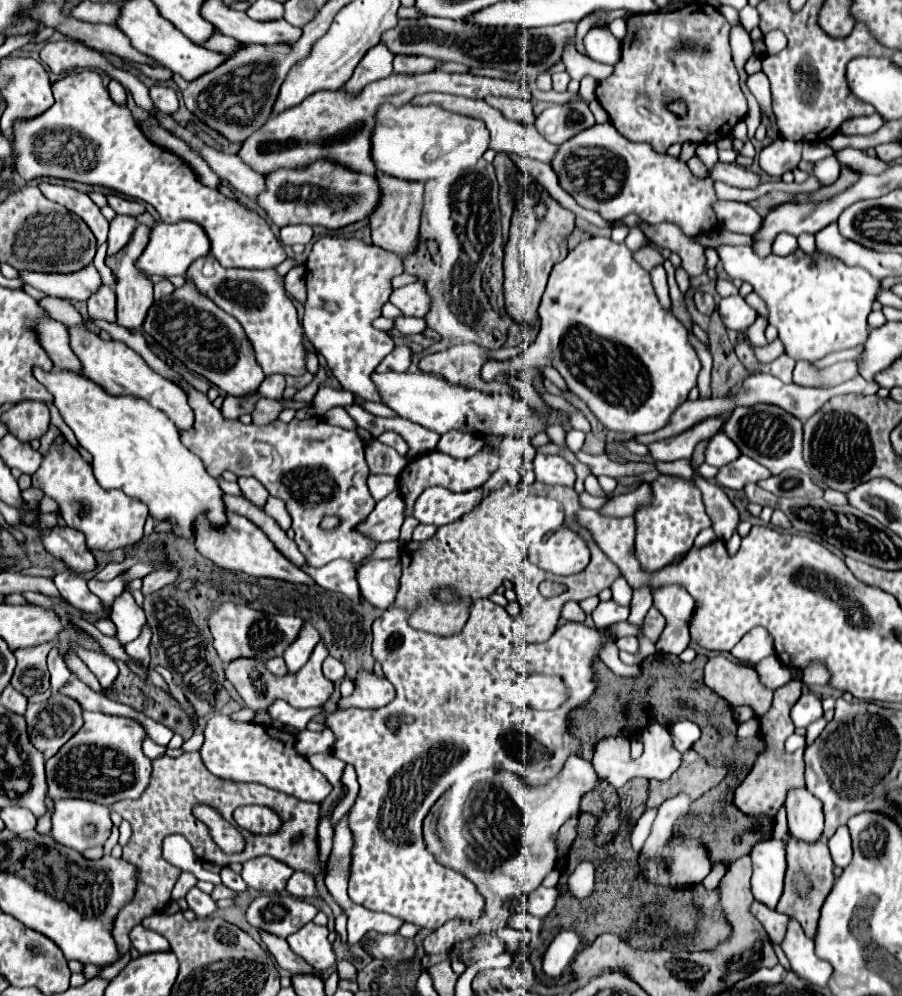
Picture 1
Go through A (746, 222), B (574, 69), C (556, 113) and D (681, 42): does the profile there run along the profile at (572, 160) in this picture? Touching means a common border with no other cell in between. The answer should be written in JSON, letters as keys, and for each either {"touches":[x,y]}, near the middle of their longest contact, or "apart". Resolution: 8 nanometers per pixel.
{"A":{"touches":[716,213]},"B":"apart","C":{"touches":[577,134]},"D":{"touches":[635,141]}}

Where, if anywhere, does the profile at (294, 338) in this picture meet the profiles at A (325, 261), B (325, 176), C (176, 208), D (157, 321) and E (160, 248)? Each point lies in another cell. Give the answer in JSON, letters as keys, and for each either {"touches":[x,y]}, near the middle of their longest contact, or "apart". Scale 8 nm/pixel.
{"A":{"touches":[302,331]},"B":"apart","C":{"touches":[240,267]},"D":{"touches":[234,318]},"E":{"touches":[194,261]}}

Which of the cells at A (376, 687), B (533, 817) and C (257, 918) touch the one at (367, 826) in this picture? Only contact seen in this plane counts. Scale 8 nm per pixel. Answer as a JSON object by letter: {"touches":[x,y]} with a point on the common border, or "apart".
{"A":{"touches":[375,708]},"B":{"touches":[457,870]},"C":"apart"}

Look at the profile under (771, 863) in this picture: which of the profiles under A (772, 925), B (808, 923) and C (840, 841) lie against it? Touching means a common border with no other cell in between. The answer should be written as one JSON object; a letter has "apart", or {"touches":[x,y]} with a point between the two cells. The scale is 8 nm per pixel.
{"A":{"touches":[765,904]},"B":{"touches":[786,872]},"C":"apart"}

